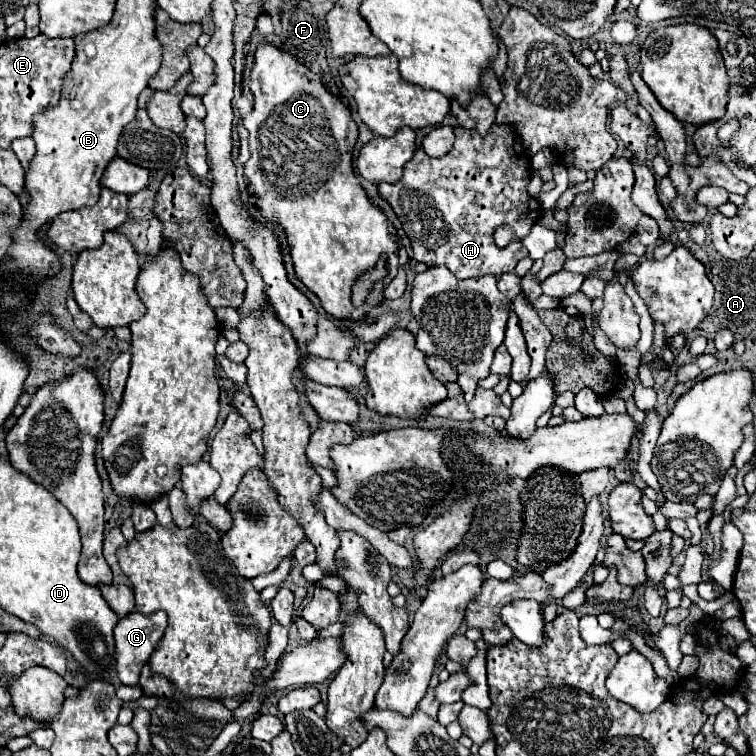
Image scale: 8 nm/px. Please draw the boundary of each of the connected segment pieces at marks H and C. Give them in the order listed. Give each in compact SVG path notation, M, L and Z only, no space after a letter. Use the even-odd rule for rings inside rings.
M494 124L488 136L456 126L454 148L442 158L430 158L422 150L426 132L428 130L416 130L416 154L406 164L404 176L396 184L378 184L380 196L402 222L414 250L412 258L426 266L448 266L458 280L484 274L500 278L502 272L514 272L518 260L528 256L522 238L544 214L540 202L528 196L526 190L532 164L520 134L512 124ZM430 212L434 216L432 226ZM498 224L510 224L520 240L506 248L498 248L492 238Z
M262 42L256 50L250 74L250 92L254 94L254 110L242 120L242 124L250 132L248 144L252 152L252 160L246 162L246 166L256 168L256 172L248 176L252 194L256 196L256 208L266 222L284 228L296 278L318 296L320 306L336 320L366 318L374 306L384 302L384 284L390 284L396 276L398 248L388 234L388 220L384 212L368 200L352 170L352 148L358 138L358 128L350 110L326 90L316 74L302 66L294 56L284 54L268 42ZM380 256L388 260L388 274L374 286L370 300L362 308L354 308L350 302L352 284L360 274L372 270Z

